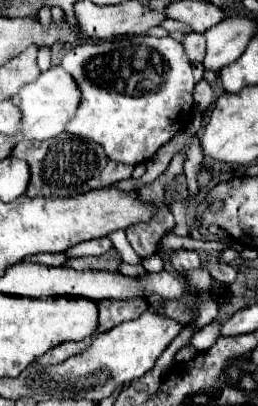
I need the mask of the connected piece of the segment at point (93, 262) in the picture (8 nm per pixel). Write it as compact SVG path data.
M111 248L109 252L105 252L105 254L101 254L101 256L71 258L71 260L67 260L63 266L65 266L65 268L79 270L79 272L85 272L85 270L107 270L107 272L119 272L121 262L123 262L123 260L121 260L117 248Z

